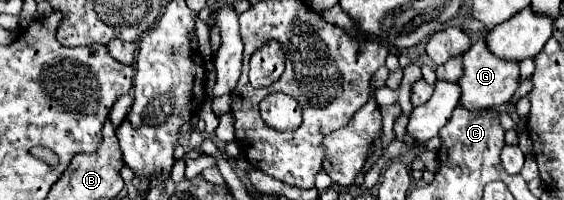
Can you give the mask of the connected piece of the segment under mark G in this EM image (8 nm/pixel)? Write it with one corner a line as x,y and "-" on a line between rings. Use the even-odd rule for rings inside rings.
479,39
471,45
471,49
463,55
465,75
461,77
461,103
467,109
489,109
507,103
519,87
519,63
507,61
491,53
485,39

